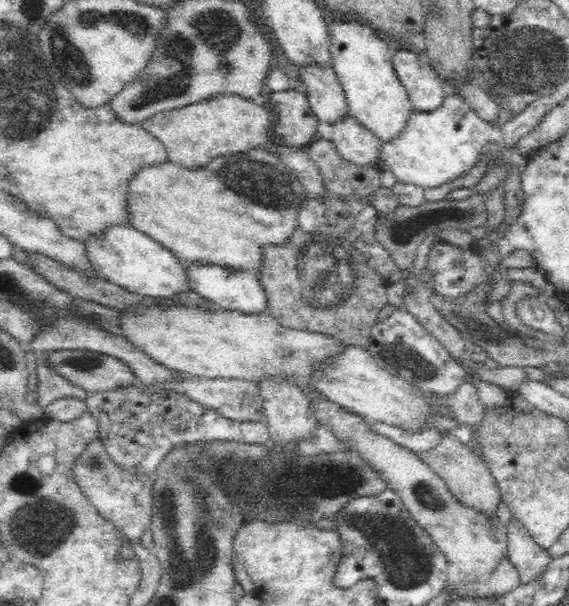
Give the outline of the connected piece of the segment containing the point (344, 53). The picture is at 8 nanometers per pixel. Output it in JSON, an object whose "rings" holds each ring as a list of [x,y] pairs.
{"rings":[[[340,22],[326,26],[330,36],[332,70],[344,90],[352,116],[370,128],[370,132],[374,132],[382,142],[392,142],[400,132],[404,132],[404,128],[408,128],[408,120],[412,112],[416,112],[404,84],[394,72],[394,52],[388,50],[386,40],[376,36],[368,24]]]}

